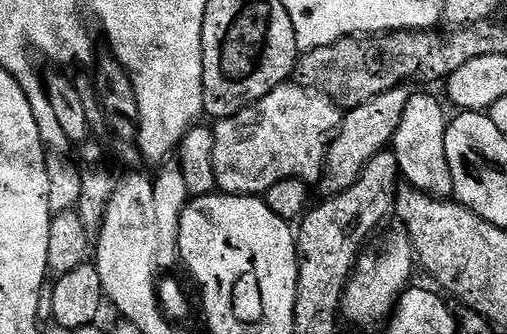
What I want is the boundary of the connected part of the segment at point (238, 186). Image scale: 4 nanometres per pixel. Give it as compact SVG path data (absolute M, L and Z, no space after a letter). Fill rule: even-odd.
M284 83L269 91L265 99L245 107L237 115L221 117L213 125L213 165L215 187L228 197L258 197L281 179L301 179L318 182L327 163L327 148L331 145L341 120L340 106L328 97L304 88L298 83Z

